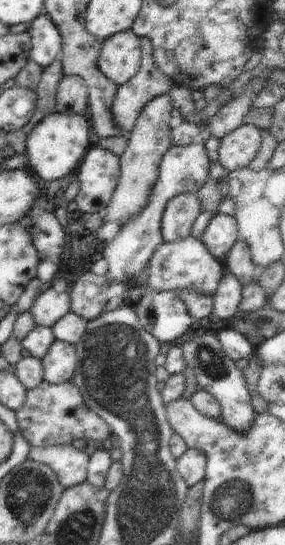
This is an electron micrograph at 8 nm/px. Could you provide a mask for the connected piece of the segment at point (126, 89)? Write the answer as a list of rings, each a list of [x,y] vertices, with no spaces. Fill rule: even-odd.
[[[140,37],[142,61],[137,74],[119,86],[113,99],[112,115],[127,137],[133,128],[140,110],[156,96],[169,92],[173,81],[156,65],[154,48],[147,37]]]

